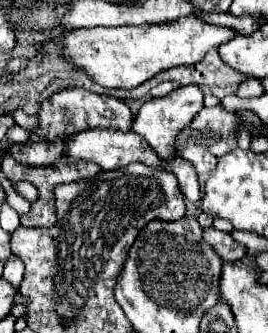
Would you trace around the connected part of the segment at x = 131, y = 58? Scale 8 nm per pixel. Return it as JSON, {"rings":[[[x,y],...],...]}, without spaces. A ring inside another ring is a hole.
{"rings":[[[185,16],[169,24],[139,24],[119,28],[81,28],[65,36],[63,52],[81,70],[85,70],[97,84],[105,88],[135,88],[151,76],[173,68],[197,64],[211,48],[235,38],[233,28],[215,26],[199,16]]]}

